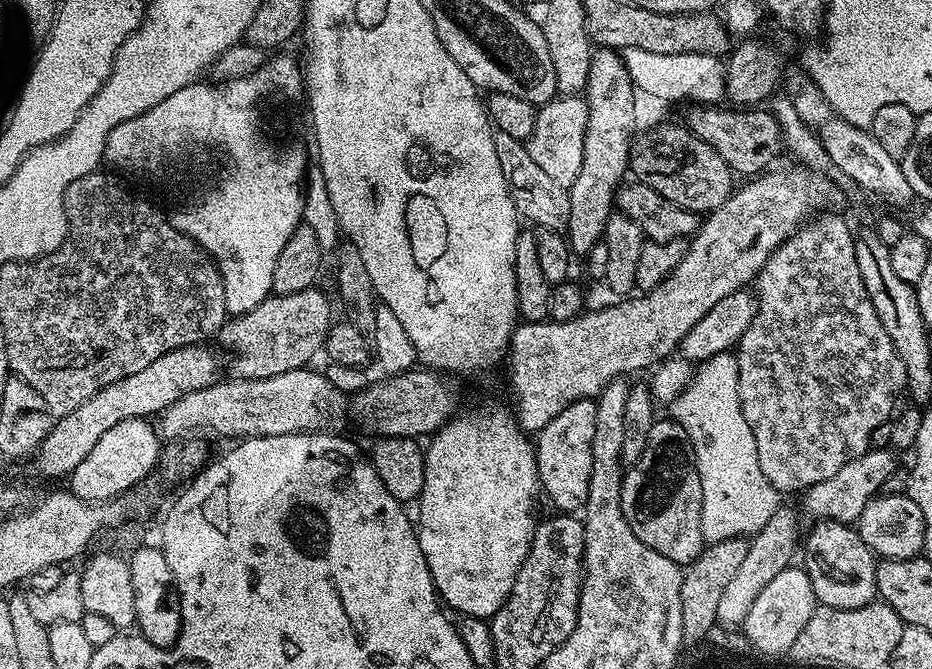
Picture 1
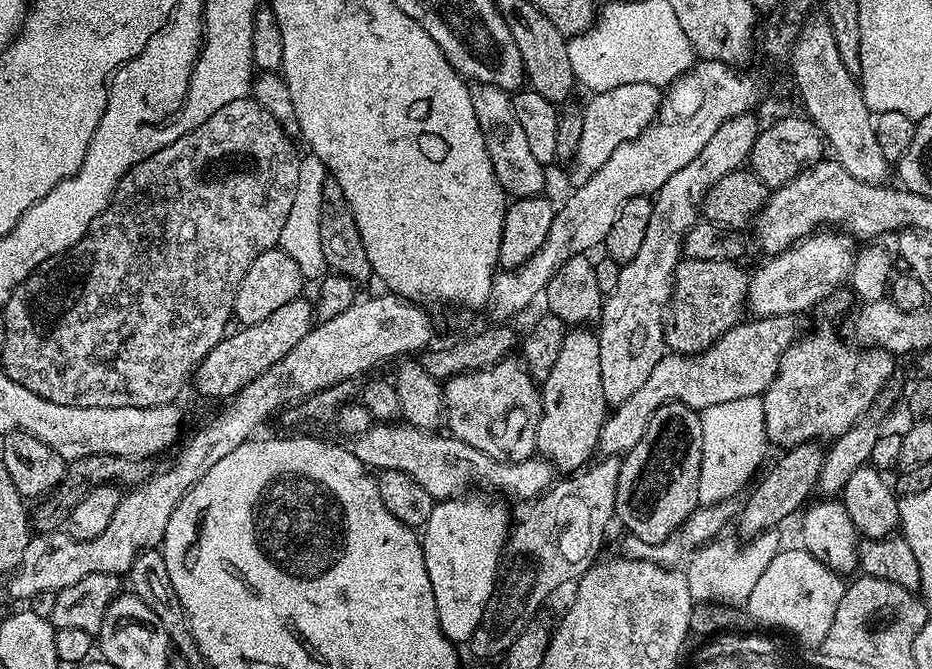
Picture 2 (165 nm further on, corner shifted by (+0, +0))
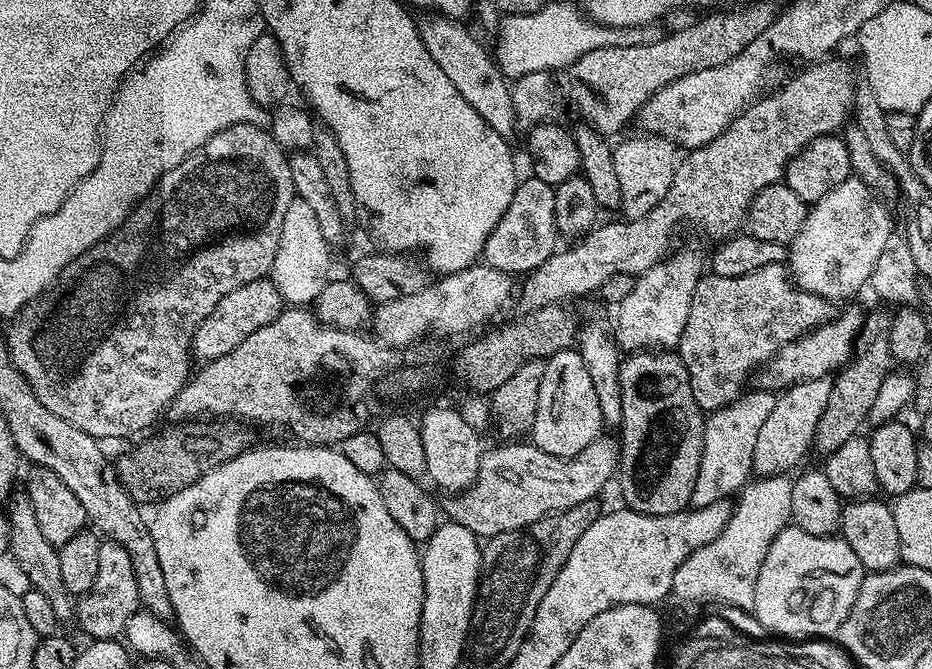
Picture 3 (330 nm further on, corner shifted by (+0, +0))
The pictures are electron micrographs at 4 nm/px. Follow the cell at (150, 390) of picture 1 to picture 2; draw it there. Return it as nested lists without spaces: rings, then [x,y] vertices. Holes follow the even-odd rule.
[[[301,298],[294,302],[286,302],[286,306],[274,310],[274,314],[266,318],[266,322],[250,324],[241,327],[241,332],[233,331],[225,335],[224,339],[218,342],[218,346],[214,346],[214,350],[210,350],[206,358],[202,358],[200,367],[194,373],[194,384],[200,387],[204,396],[231,398],[237,392],[241,392],[251,380],[270,370],[274,362],[286,358],[286,354],[290,354],[290,350],[294,350],[294,346],[298,346],[298,342],[302,342],[302,338],[306,338],[306,334],[313,327],[313,301],[311,304],[307,298]]]

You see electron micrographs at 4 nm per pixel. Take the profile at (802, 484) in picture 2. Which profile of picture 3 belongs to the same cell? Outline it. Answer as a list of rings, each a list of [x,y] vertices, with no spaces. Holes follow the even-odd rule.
[[[887,311],[867,313],[864,326],[857,337],[852,359],[835,373],[832,380],[830,402],[822,412],[821,420],[818,421],[814,441],[815,451],[827,454],[838,450],[838,446],[850,442],[850,438],[854,438],[861,431],[860,427],[866,424],[870,406],[878,396],[878,386],[882,386],[894,364],[892,351],[888,349],[888,331],[891,325]]]

